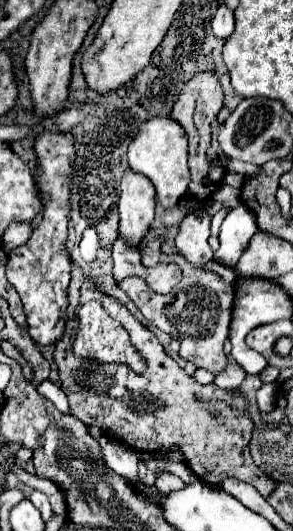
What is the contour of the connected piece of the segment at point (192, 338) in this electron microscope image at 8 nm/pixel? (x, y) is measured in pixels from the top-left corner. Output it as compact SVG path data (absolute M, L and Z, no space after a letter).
M160 240L146 242L146 246L142 248L142 264L156 266L162 262L178 264L184 274L180 284L176 288L172 288L170 294L164 294L164 296L156 294L142 278L136 278L136 276L124 278L118 286L128 294L128 298L136 304L136 308L144 314L144 318L150 324L154 324L158 330L170 334L172 338L174 336L180 338L182 346L180 346L178 354L184 360L190 360L198 368L204 368L212 374L220 374L228 364L228 358L222 352L222 342L228 336L234 294L236 294L232 270L216 260L208 262L208 266L192 266L192 264L180 260L180 256L160 254Z

